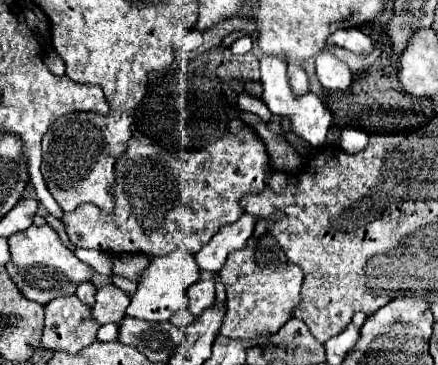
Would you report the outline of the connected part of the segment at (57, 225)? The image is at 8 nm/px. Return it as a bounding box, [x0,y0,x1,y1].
[45,214,76,252]

